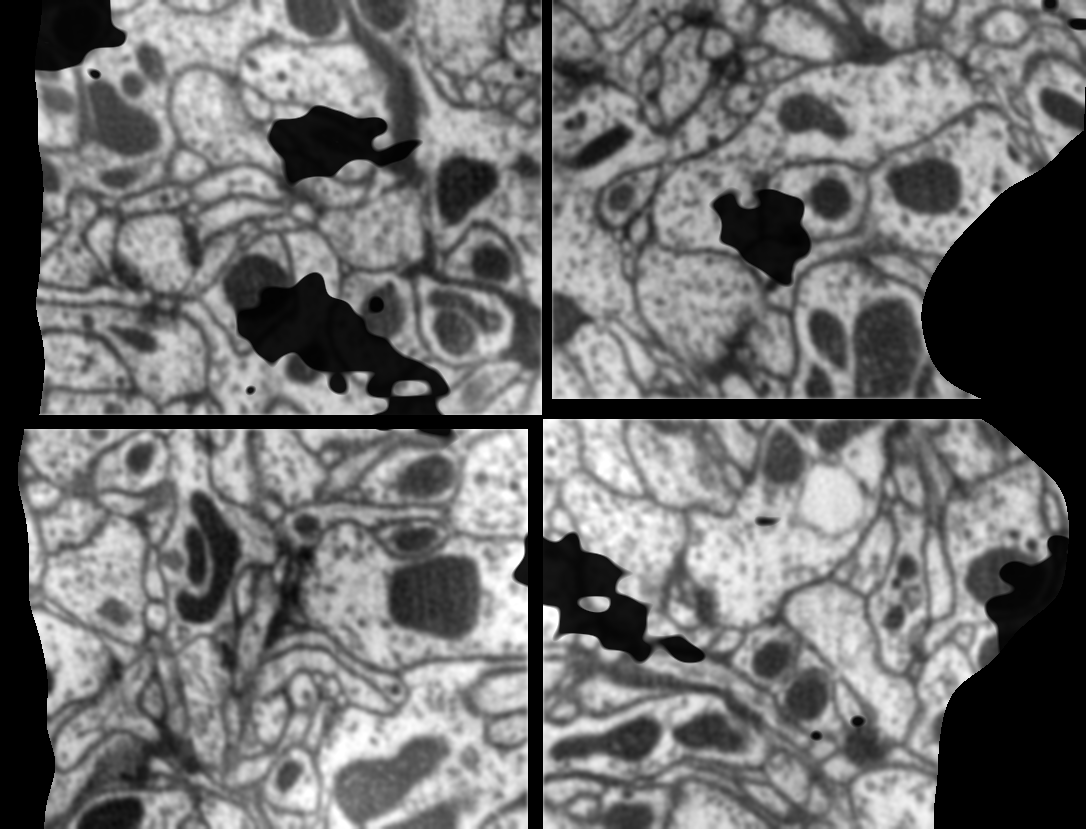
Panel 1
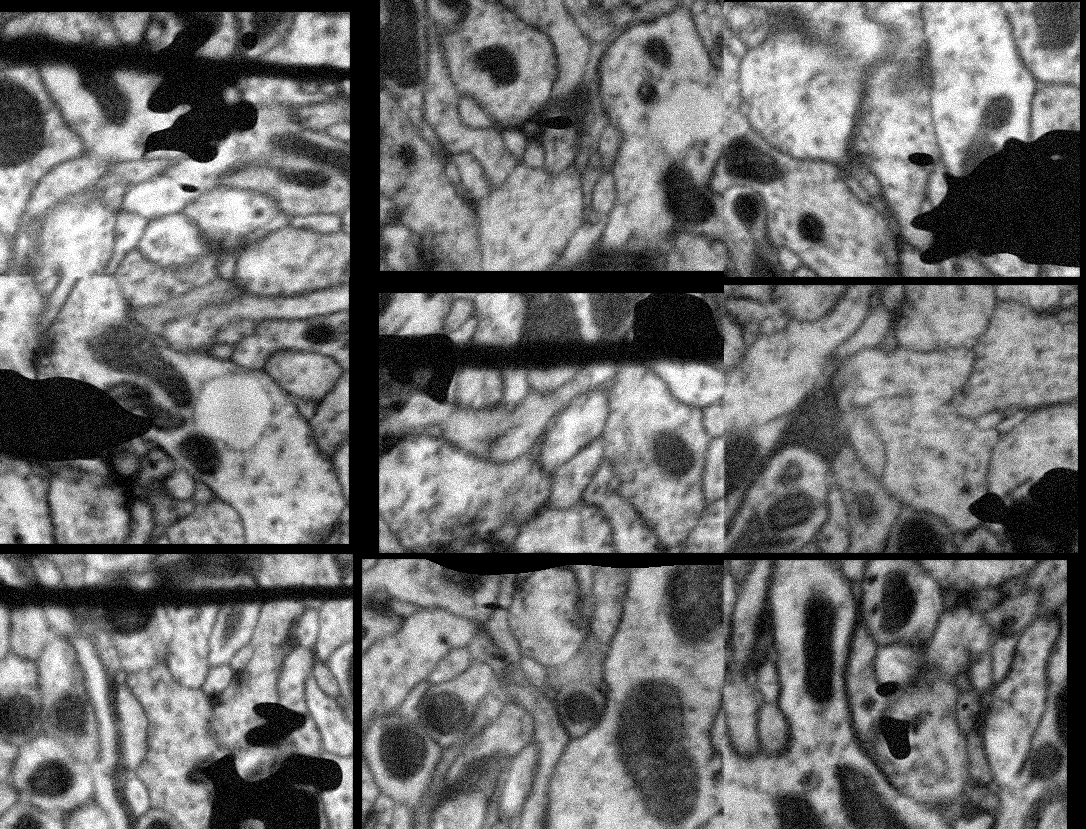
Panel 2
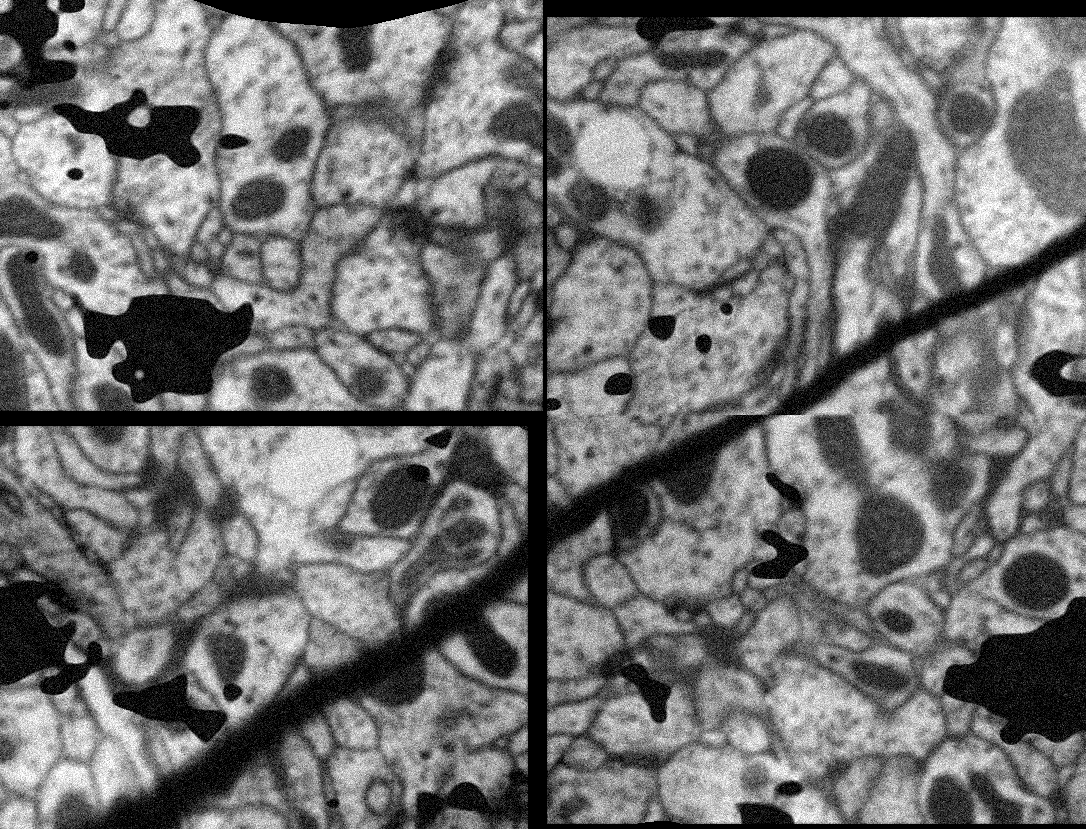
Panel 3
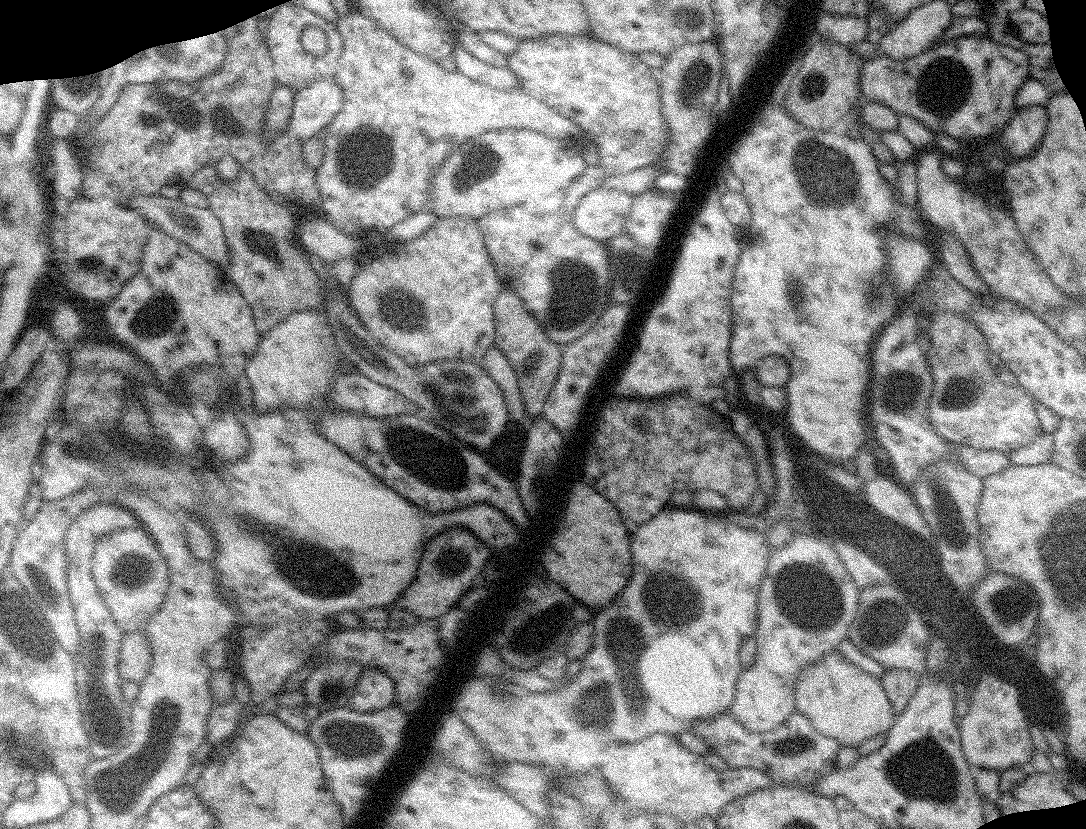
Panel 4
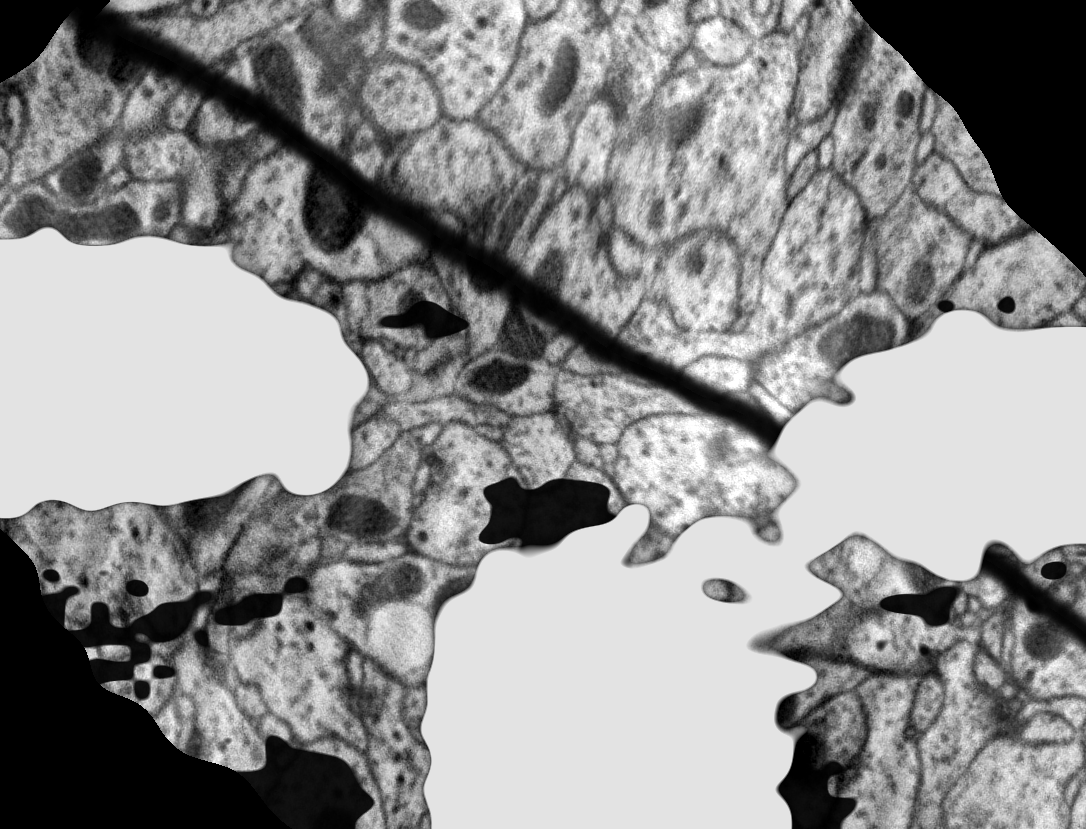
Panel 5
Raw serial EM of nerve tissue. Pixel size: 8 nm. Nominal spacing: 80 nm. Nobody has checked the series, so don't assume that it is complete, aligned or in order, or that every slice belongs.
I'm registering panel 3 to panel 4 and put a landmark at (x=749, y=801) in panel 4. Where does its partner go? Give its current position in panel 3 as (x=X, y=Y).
(x=628, y=22)

